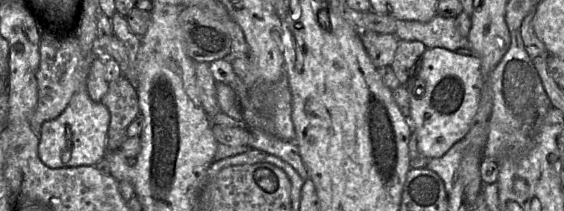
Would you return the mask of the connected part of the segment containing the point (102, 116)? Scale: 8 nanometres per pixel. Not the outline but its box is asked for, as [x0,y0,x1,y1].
[38,88,110,168]

